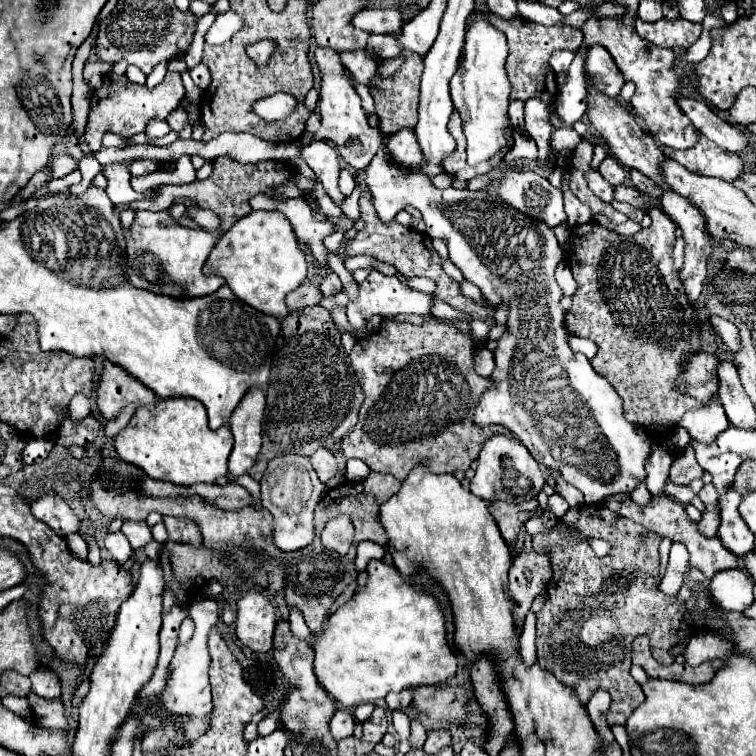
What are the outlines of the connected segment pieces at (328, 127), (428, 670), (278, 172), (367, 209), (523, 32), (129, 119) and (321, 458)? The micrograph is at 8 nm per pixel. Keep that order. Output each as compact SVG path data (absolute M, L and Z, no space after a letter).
M317 47L315 59L317 59L317 67L321 69L321 101L319 101L321 127L312 135L312 138L315 141L327 139L327 141L335 143L341 159L347 165L351 165L353 169L361 171L371 163L375 151L383 145L383 135L381 135L381 131L369 127L359 95L353 89L353 85L349 83L347 75L343 75L345 67L341 65L339 53L329 47Z
M371 561L367 573L367 583L327 619L323 633L313 643L315 677L345 707L373 703L389 691L435 685L457 673L457 655L445 643L445 619L439 603L419 587L407 585L407 579L385 561Z
M215 159L213 161L213 173L209 179L193 181L189 185L162 185L158 188L155 199L123 205L123 209L158 212L169 208L172 202L180 199L180 196L191 197L191 199L199 201L199 207L211 209L221 217L221 233L223 233L225 229L231 229L231 225L237 223L241 217L251 213L251 205L249 205L251 197L255 197L259 193L267 193L271 197L277 197L273 193L273 187L289 181L291 175L293 175L293 169L289 171L289 167L283 161L261 161L261 163L243 165L243 163L233 163L233 159Z
M363 191L359 199L359 209L361 218L367 227L363 231L359 231L355 235L355 239L347 241L347 255L353 257L353 255L371 255L379 261L385 261L389 265L393 265L401 275L405 277L429 277L435 281L435 297L437 299L443 299L445 303L449 303L453 309L459 309L467 315L475 315L475 309L477 305L463 297L461 291L459 291L459 283L451 277L445 275L445 271L441 269L441 257L437 255L437 251L433 251L433 245L431 245L431 237L425 235L425 233L417 233L397 221L391 221L391 223L381 223L375 209L373 209L372 197L370 191Z
M495 13L487 15L487 21L503 31L507 35L507 43L509 43L509 57L507 57L507 77L511 83L511 93L509 99L511 101L527 101L531 97L539 97L543 93L553 94L554 98L557 93L556 75L549 67L549 57L551 51L569 50L576 52L579 45L583 43L583 33L571 25L539 25L539 23L529 23L525 19L503 19Z
M113 71L103 77L101 89L91 91L91 113L89 113L89 123L85 129L85 141L91 151L97 151L101 147L101 137L107 131L113 131L123 137L131 137L135 133L143 133L147 127L147 121L153 117L167 119L167 115L181 105L185 97L185 89L181 83L181 73L167 71L165 79L155 85L153 89L145 85L131 83L127 75L115 75Z
M317 449L311 457L313 461L313 469L317 471L317 477L327 483L331 477L337 475L337 461L335 455L329 449Z

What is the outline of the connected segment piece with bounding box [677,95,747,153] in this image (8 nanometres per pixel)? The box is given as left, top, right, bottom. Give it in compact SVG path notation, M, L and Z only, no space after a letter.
M679 95L677 97L677 105L693 121L693 125L697 127L699 133L705 135L707 139L715 141L721 149L731 151L731 153L741 153L741 151L747 149L747 137L745 137L745 133L739 127L729 125L721 117L717 117L705 105L705 101L687 99L685 95Z

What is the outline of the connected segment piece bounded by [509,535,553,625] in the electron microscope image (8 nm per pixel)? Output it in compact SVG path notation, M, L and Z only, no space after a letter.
M525 535L525 543L509 571L509 591L515 599L515 619L519 625L531 609L531 601L539 593L545 593L551 575L553 573L549 567L549 559L543 559L533 553L531 535Z

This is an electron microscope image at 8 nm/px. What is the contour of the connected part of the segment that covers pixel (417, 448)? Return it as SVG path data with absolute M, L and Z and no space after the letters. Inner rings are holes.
M387 321L367 339L359 339L349 353L357 381L365 393L365 403L359 411L357 425L343 439L343 453L347 459L361 459L371 471L391 473L403 481L417 465L429 467L433 473L453 473L455 469L467 471L471 461L477 459L485 439L497 433L513 437L505 427L477 427L473 425L473 411L477 399L489 387L491 379L483 379L473 371L473 341L457 327L441 321L413 325Z

